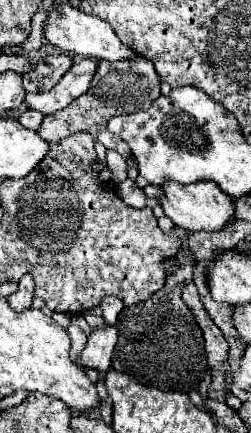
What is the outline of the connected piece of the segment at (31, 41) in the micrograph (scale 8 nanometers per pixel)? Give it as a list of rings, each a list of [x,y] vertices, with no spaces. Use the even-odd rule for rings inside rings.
[[[33,18],[33,30],[31,34],[27,36],[27,40],[21,44],[25,52],[31,52],[31,50],[39,50],[43,46],[43,18]]]

